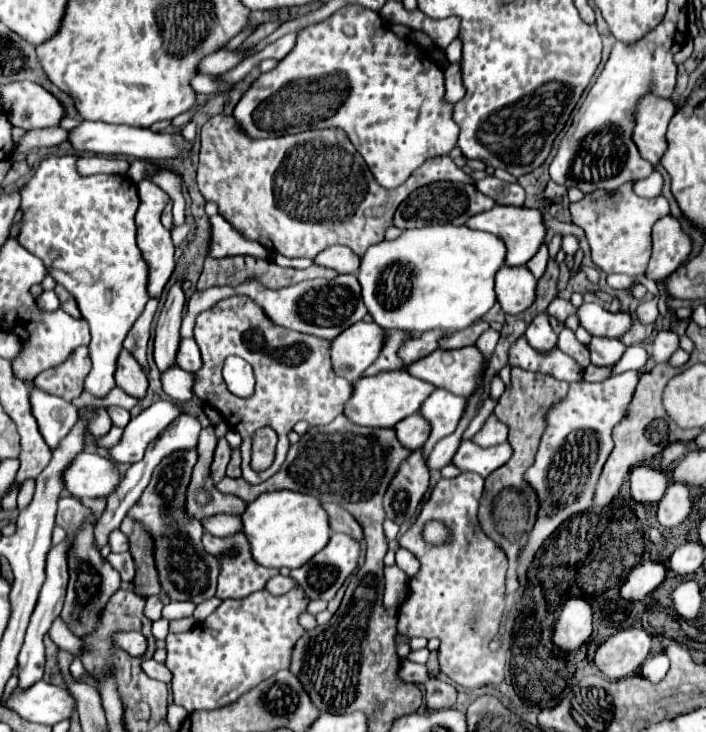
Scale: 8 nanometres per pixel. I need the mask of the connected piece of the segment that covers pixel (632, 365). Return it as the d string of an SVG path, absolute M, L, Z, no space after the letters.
M628 346L624 356L618 360L614 368L614 376L626 370L640 370L646 366L648 360L650 360L650 352L644 346Z

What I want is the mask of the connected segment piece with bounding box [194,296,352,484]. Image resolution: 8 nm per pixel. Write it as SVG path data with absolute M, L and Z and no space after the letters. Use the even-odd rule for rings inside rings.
M230 296L212 306L212 310L204 310L202 314L198 314L194 326L194 340L202 354L202 366L194 372L194 394L204 404L216 408L230 428L240 432L242 478L250 484L260 484L280 470L290 448L288 432L294 428L296 422L306 420L310 426L330 424L338 414L342 414L344 404L352 394L352 382L332 372L328 360L328 340L310 334L300 334L284 326L276 326L264 314L264 310L256 306L256 302L250 302L250 298ZM228 356L240 356L252 366L256 378L252 396L238 398L232 392L228 392L226 382L222 378L222 366ZM262 426L270 426L278 434L276 458L270 468L254 472L250 468L250 438Z

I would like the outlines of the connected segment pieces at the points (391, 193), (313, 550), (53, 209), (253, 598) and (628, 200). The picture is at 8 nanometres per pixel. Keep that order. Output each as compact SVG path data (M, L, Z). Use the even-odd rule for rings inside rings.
M218 114L202 126L200 140L202 140L202 146L200 146L198 186L202 196L206 200L216 202L220 208L220 214L234 228L238 228L246 238L256 240L264 248L272 248L274 252L280 252L288 258L314 258L320 250L332 244L344 244L350 250L354 250L358 256L362 256L368 246L384 240L384 232L392 224L392 216L396 208L416 188L438 180L476 184L476 180L464 174L462 168L458 168L450 156L440 156L440 158L430 158L428 162L418 166L402 186L394 190L384 190L378 186L366 162L356 152L346 132L340 128L308 130L308 132L286 134L278 138L252 140L240 132L232 116Z
M290 490L258 496L254 502L247 504L242 514L242 524L254 562L266 568L300 568L330 540L328 514L324 512L322 504L312 496Z
M48 156L40 162L30 182L22 188L22 226L16 236L20 246L24 246L30 254L38 256L48 274L56 280L56 284L64 286L76 300L82 318L90 324L92 342L90 342L90 360L92 370L86 378L84 388L102 398L114 386L114 370L116 358L122 350L122 342L142 314L148 302L148 266L142 258L142 252L136 244L136 224L134 214L138 208L138 190L130 176L122 174L96 174L96 176L80 176L76 172L76 156Z
M302 588L284 596L250 594L240 600L224 600L204 622L182 634L166 636L166 668L172 672L174 702L188 712L222 708L236 702L244 692L290 666L296 640L304 634L298 616L306 610L308 596Z
M632 182L620 186L616 192L600 196L598 192L588 194L584 200L570 204L572 222L582 226L590 248L592 248L592 262L604 270L606 274L630 274L630 276L644 276L650 254L652 242L650 232L656 220L664 214L670 214L668 200L664 198L640 198L632 190Z

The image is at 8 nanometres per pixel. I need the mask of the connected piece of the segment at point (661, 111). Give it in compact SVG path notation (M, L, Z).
M646 96L638 104L634 142L640 154L654 166L660 162L660 154L666 150L666 126L674 116L674 102L656 96Z

